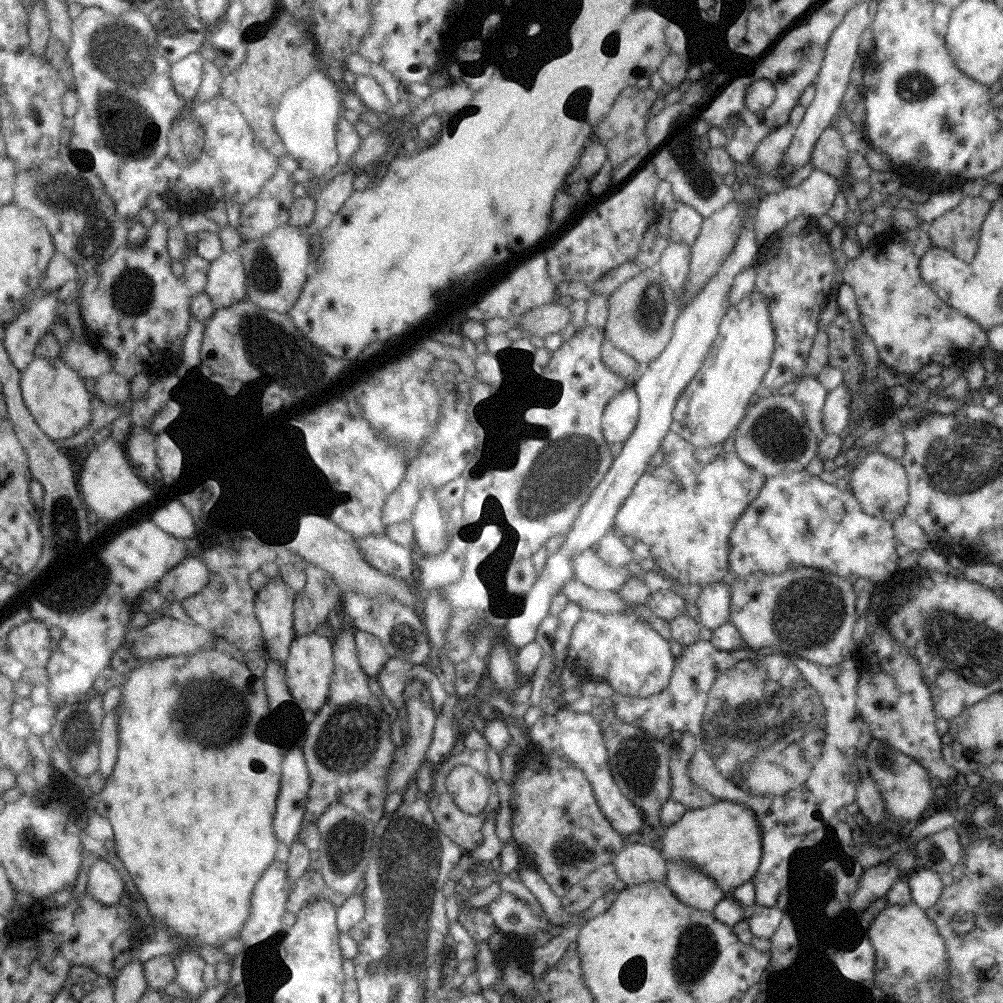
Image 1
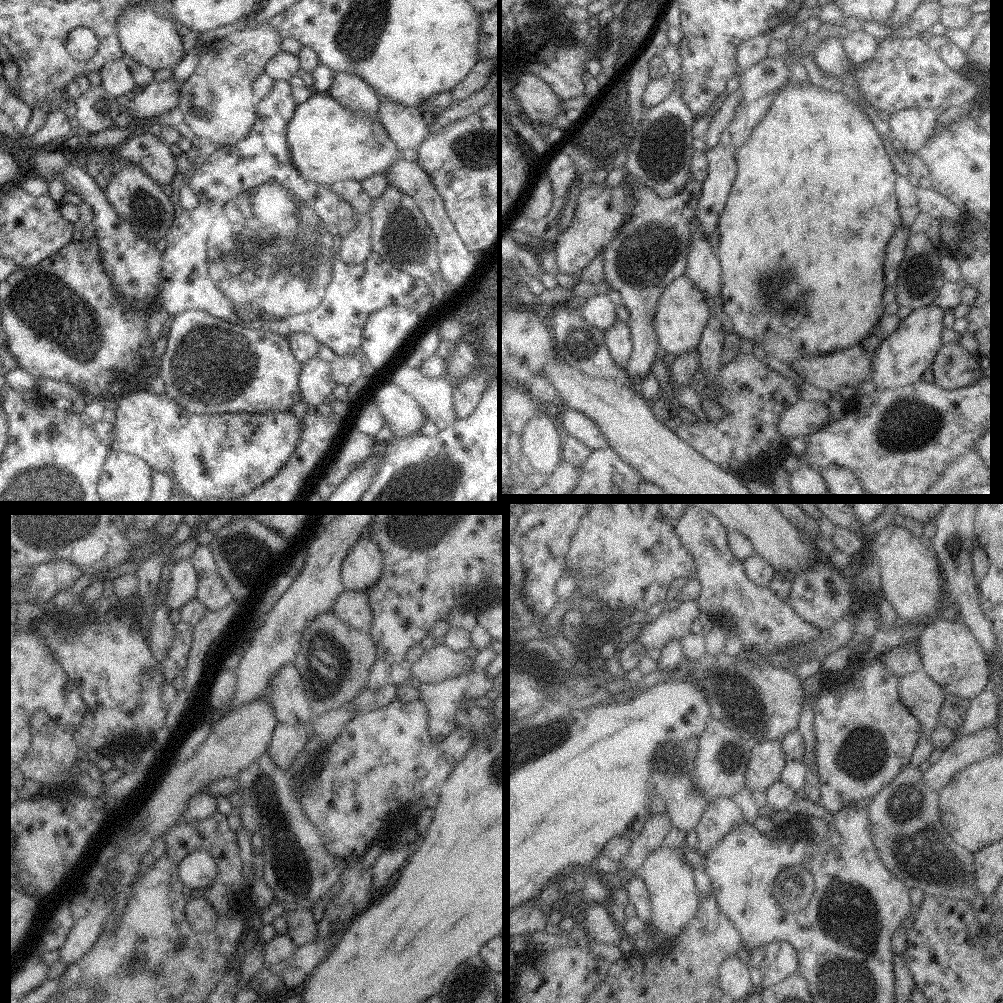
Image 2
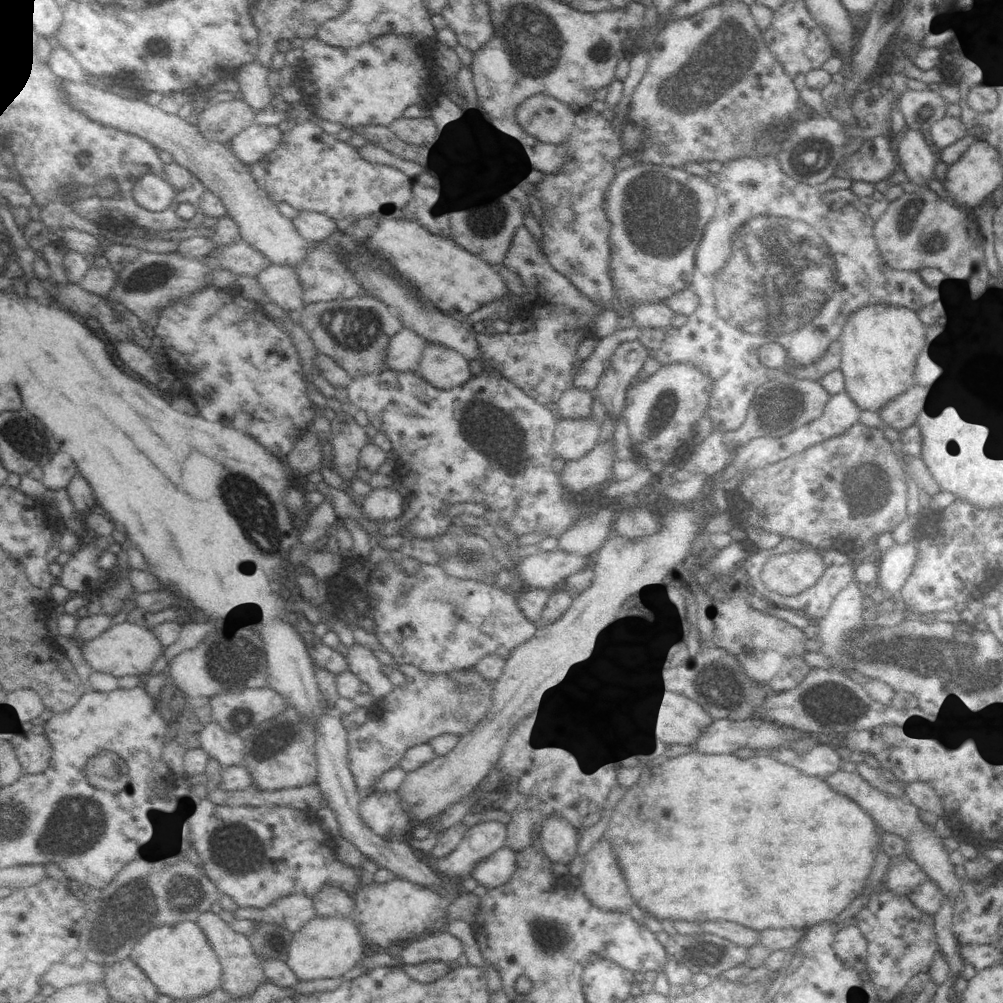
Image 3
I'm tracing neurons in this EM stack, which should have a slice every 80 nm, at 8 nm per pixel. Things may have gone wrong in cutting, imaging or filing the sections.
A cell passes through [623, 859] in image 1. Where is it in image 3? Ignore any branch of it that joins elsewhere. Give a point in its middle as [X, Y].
[905, 410]

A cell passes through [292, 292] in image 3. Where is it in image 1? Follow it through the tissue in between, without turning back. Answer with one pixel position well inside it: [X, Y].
[685, 225]

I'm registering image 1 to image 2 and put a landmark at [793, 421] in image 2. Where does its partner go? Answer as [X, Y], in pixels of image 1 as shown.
[185, 582]

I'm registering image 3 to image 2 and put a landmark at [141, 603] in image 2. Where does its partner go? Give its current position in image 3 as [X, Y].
[442, 110]

